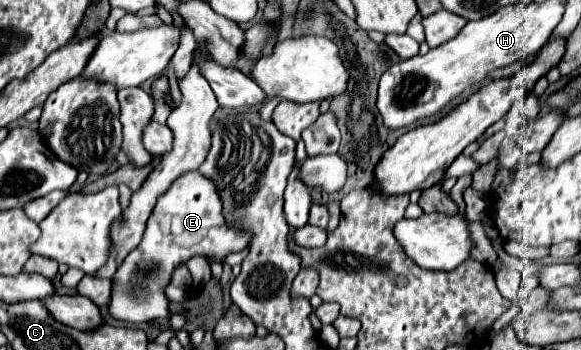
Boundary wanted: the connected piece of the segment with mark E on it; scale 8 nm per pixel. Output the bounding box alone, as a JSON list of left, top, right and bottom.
[109,172,249,322]

